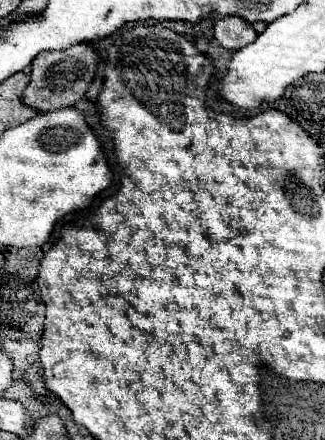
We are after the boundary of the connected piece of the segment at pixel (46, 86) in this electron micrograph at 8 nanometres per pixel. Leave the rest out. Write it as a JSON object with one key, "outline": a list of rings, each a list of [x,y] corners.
{"outline":[[[74,45],[66,51],[50,51],[46,55],[38,55],[32,63],[30,83],[22,93],[22,103],[36,109],[38,113],[56,111],[62,107],[72,107],[76,101],[80,101],[88,89],[88,83],[94,77],[98,63],[98,55],[90,45]]]}

